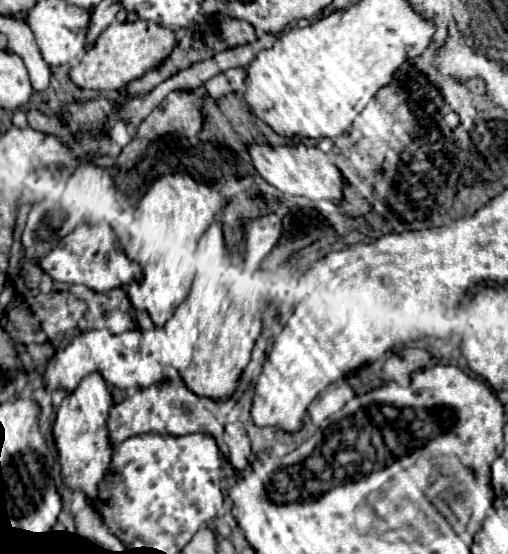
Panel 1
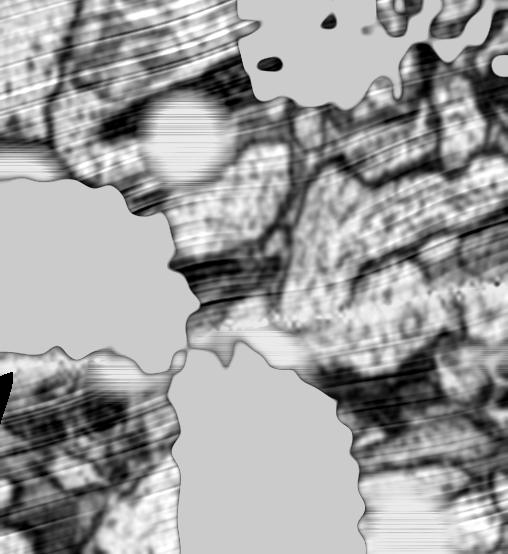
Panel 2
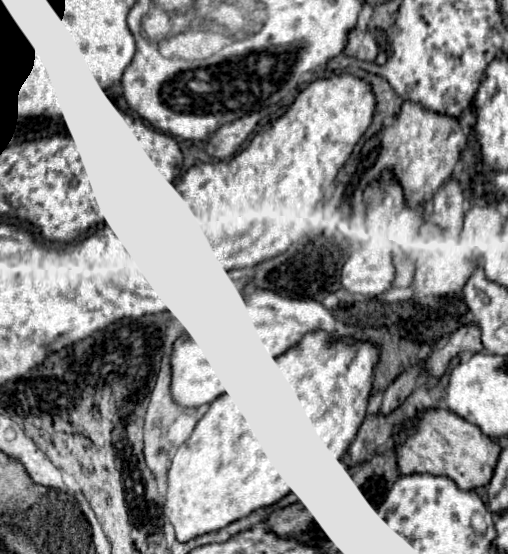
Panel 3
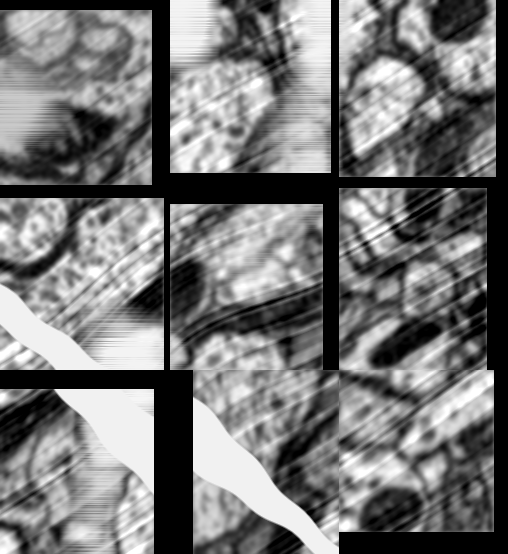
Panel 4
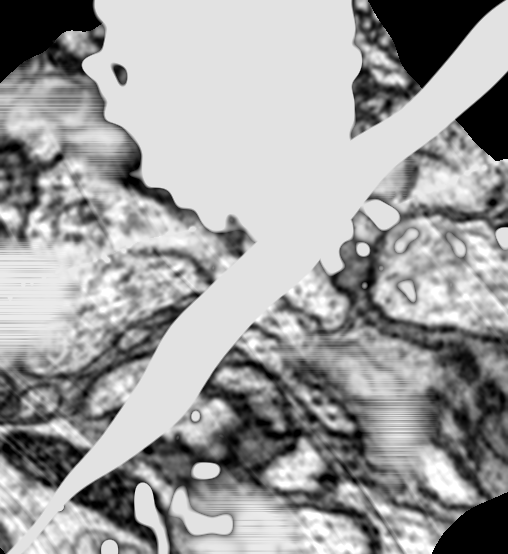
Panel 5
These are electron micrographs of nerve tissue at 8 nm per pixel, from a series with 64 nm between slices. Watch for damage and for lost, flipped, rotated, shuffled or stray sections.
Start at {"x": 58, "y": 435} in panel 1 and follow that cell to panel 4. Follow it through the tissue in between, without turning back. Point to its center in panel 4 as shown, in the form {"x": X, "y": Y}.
{"x": 387, "y": 91}

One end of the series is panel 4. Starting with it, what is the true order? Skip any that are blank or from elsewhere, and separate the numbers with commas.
4, 3, 1, 2, 5

